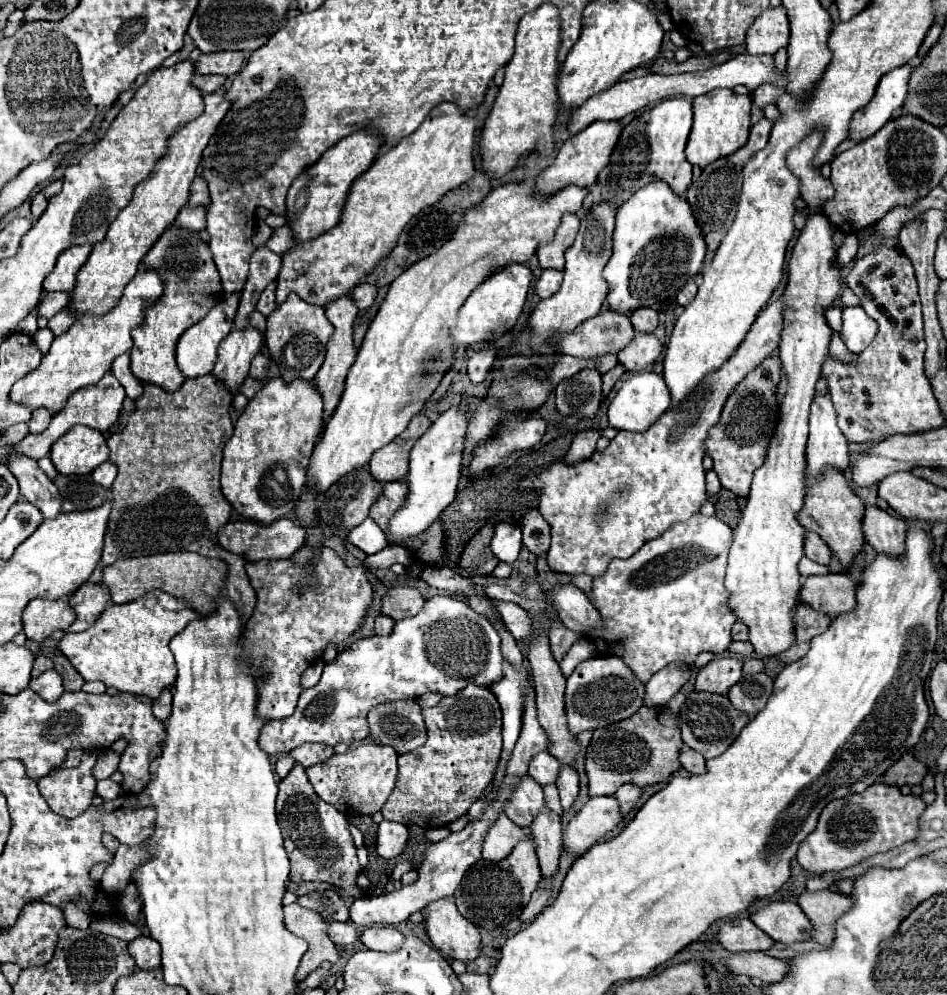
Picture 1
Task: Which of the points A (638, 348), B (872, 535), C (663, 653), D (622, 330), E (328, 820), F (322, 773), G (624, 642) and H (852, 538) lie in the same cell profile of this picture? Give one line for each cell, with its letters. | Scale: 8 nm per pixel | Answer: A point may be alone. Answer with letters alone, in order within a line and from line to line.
A
B
C G
D
E
F
H

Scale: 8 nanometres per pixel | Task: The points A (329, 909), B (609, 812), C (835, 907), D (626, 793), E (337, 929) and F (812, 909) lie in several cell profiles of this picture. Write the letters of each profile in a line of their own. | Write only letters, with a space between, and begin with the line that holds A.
A
B
C F
D
E

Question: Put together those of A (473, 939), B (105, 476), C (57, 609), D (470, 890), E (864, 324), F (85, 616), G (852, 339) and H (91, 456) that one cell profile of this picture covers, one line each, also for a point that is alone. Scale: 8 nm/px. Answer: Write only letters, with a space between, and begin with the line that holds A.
A
B
C
D
E G
F
H

